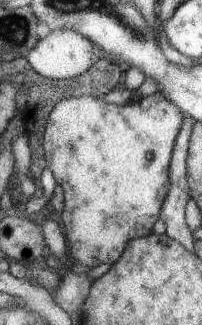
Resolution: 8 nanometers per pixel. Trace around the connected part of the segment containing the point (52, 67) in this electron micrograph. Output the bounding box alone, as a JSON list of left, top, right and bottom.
[18,29,98,80]

